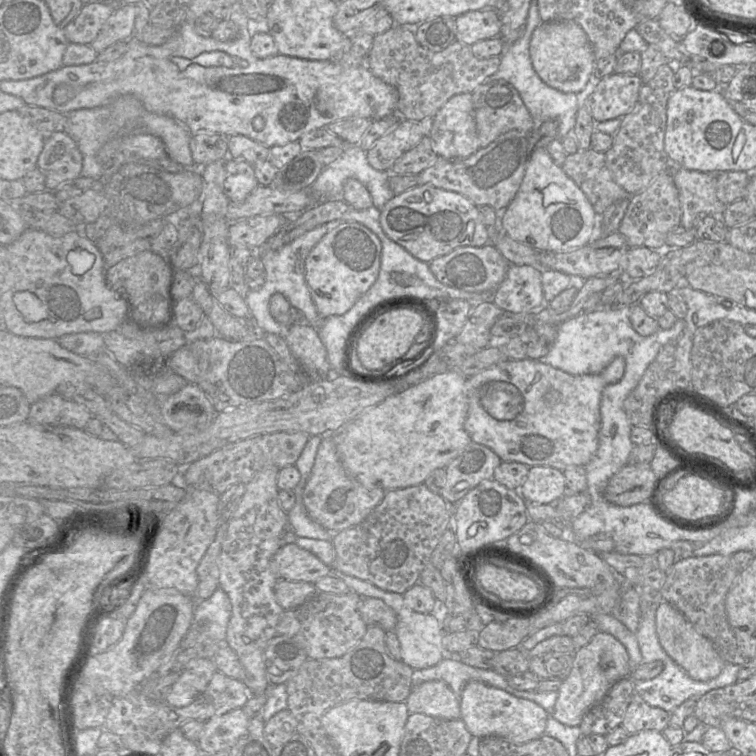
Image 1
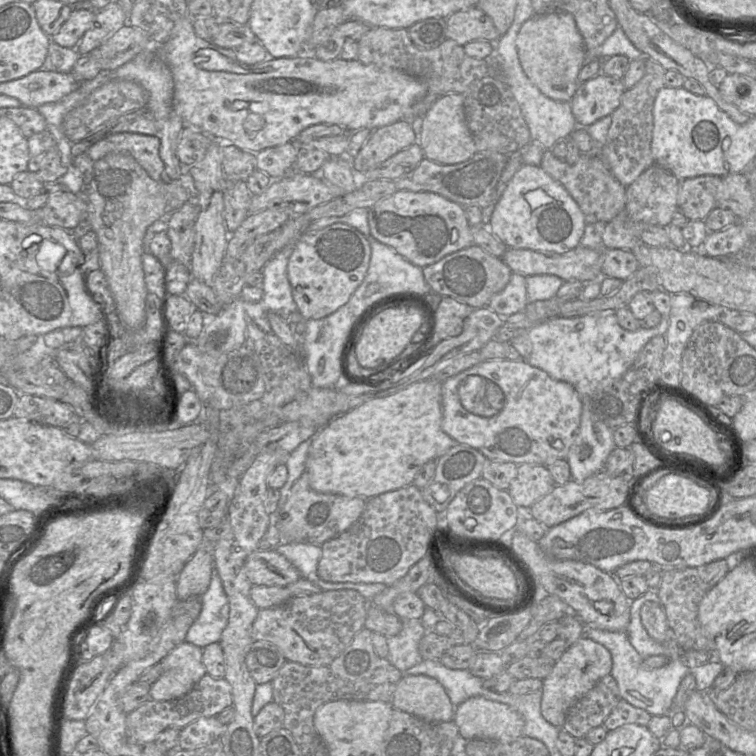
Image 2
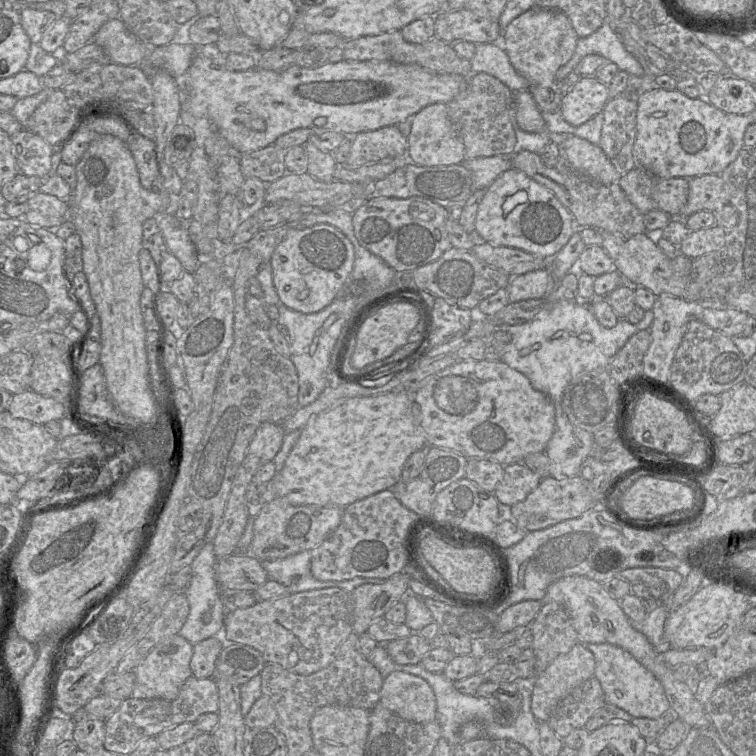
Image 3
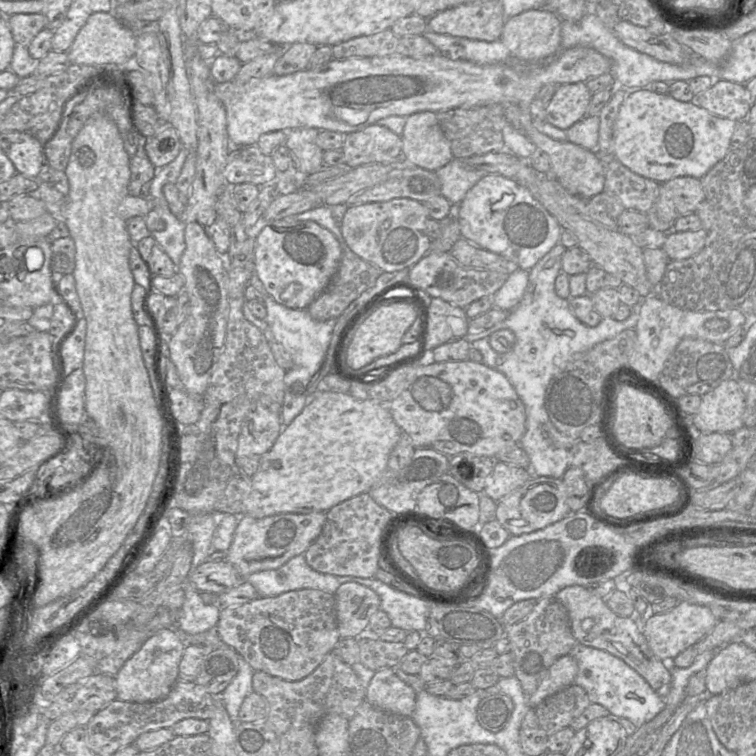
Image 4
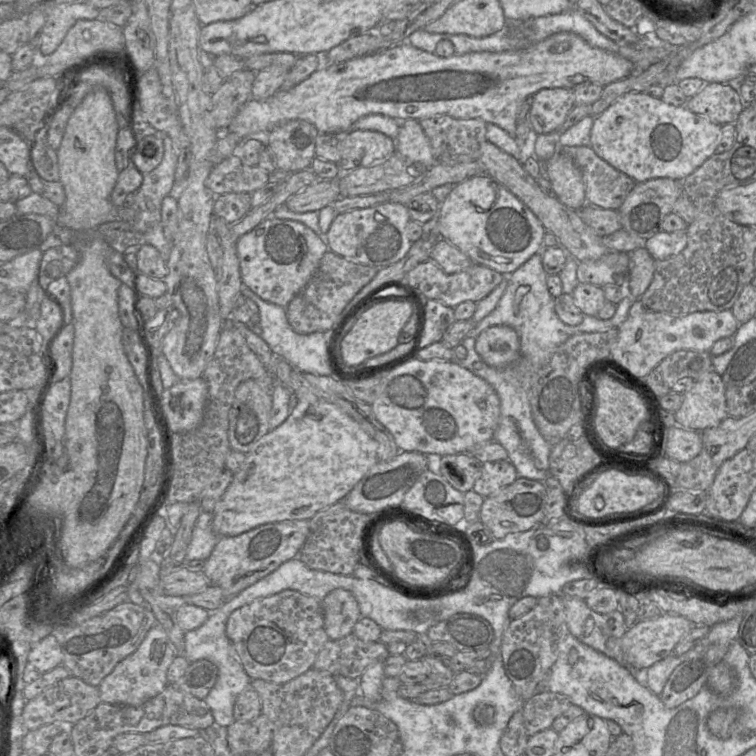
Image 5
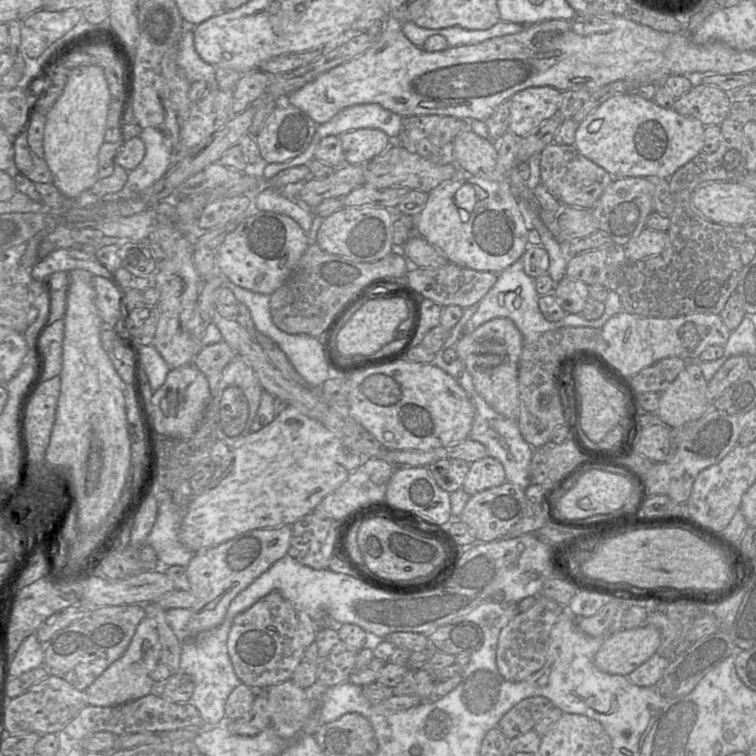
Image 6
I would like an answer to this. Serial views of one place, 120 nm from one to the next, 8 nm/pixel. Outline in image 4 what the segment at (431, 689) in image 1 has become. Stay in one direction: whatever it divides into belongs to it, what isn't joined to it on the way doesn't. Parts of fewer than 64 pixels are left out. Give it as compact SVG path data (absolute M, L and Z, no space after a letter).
M391 668L375 671L366 688L365 699L376 708L395 715L411 717L416 705L416 692Z

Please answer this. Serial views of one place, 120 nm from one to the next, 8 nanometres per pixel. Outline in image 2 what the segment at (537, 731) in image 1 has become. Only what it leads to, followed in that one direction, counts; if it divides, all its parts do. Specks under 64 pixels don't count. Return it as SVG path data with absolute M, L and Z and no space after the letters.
M482 696L468 698L458 705L452 721L457 725L460 736L468 741L489 739L508 743L523 736L524 720L516 710L506 704Z

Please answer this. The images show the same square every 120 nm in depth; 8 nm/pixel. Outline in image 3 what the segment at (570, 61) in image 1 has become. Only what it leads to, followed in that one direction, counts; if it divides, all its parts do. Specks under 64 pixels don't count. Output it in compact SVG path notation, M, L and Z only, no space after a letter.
M534 7L509 23L504 38L505 52L516 71L528 80L528 90L539 110L559 110L563 96L559 93L556 72L572 58L578 41L568 16L559 10Z

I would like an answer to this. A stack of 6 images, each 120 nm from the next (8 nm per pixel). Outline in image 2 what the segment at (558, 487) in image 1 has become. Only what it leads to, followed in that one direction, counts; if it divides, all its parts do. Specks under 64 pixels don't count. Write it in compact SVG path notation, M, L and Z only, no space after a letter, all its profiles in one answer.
M520 464L517 475L507 489L513 502L519 508L530 508L533 504L549 494L556 486L549 470L541 464Z

